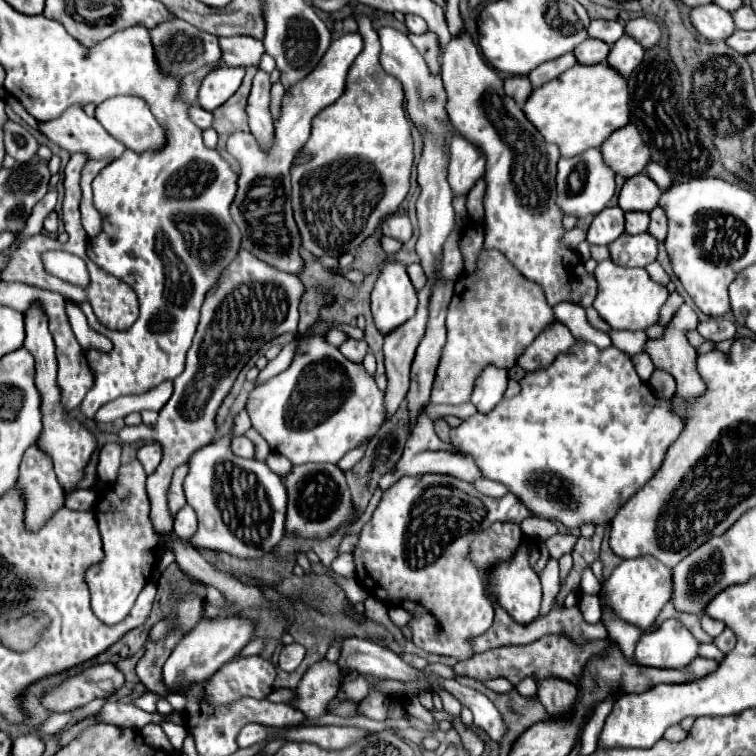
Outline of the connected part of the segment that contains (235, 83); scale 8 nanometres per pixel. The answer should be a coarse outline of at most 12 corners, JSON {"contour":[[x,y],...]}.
{"contour":[[244,69],[208,73],[198,91],[200,107],[214,111],[240,87]]}

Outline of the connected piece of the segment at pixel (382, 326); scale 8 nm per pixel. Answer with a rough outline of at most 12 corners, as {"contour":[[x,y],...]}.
{"contour":[[388,263],[372,291],[382,335],[416,315],[402,263]]}

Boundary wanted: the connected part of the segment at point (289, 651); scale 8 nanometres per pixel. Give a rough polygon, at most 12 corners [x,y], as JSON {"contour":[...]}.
{"contour":[[300,643],[286,645],[280,651],[278,667],[294,671],[306,655]]}

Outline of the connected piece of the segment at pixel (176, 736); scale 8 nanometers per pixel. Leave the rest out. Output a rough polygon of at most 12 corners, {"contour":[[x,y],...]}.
{"contour":[[172,722],[161,724],[176,750],[181,750],[187,731]]}

